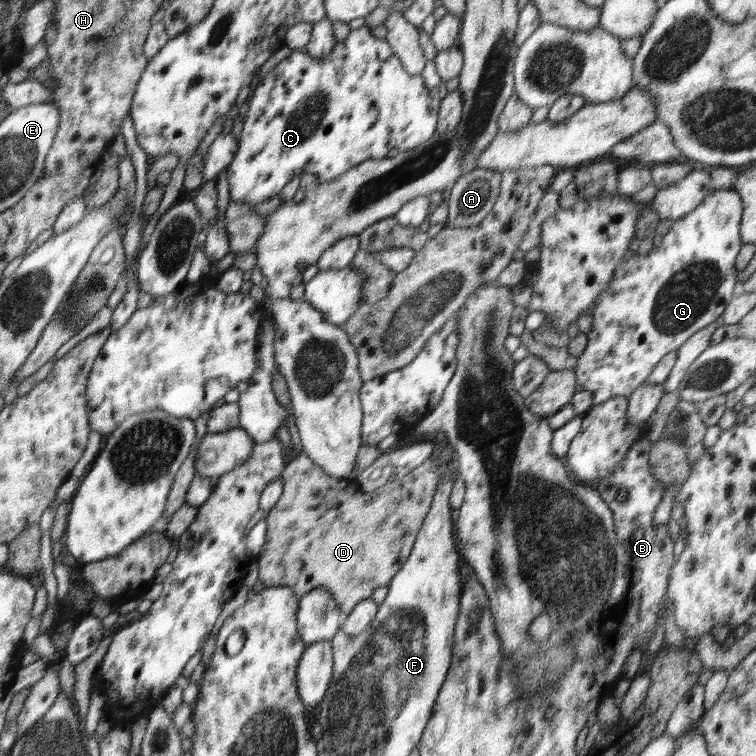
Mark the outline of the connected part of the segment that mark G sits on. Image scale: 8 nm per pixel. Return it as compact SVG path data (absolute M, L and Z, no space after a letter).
M713 189L713 191L706 196L706 198L692 212L685 214L682 218L673 222L672 228L670 228L670 231L664 235L661 240L659 240L656 248L653 248L645 255L639 255L638 253L633 253L630 249L626 249L621 263L617 264L613 275L609 278L608 286L601 290L601 293L598 295L595 308L592 307L592 329L587 334L587 346L582 354L577 356L575 368L573 368L577 384L582 386L582 390L589 390L592 392L592 404L597 405L605 403L610 397L614 398L615 396L628 398L630 394L632 394L632 391L639 384L642 384L642 381L647 380L648 375L662 360L662 357L665 357L666 354L673 350L678 350L686 340L695 334L695 332L700 331L701 328L708 327L710 323L714 323L716 320L720 319L726 305L733 299L732 291L737 282L736 276L738 272L735 268L735 260L741 246L743 245L740 236L742 213L743 206L741 196L734 189Z

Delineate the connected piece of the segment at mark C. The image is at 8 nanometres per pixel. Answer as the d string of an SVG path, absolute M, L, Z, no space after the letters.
M364 25L358 30L351 30L350 34L344 40L337 41L336 46L324 60L314 60L307 52L303 50L294 50L292 54L286 57L286 60L277 64L272 71L266 74L261 84L254 89L249 109L245 113L243 130L239 135L239 147L235 152L232 162L227 166L227 180L229 186L230 200L232 202L246 204L260 204L279 194L280 190L290 182L294 176L303 174L315 174L319 176L319 182L334 180L342 173L350 170L353 166L358 166L361 162L375 158L380 160L386 158L386 154L397 148L399 152L412 150L426 142L435 132L438 120L438 109L441 102L438 96L431 98L430 89L423 82L421 75L412 75L406 72L402 61L392 52L386 39L378 39L372 35L372 29Z

